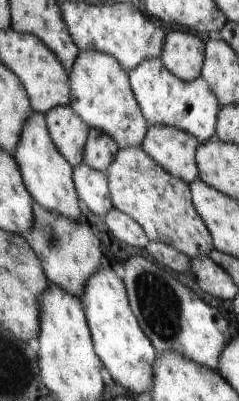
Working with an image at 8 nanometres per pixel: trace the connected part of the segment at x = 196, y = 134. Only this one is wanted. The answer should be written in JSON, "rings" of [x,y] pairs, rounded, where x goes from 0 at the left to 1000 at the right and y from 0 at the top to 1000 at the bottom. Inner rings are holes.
{"rings":[[[669,142],[598,150],[569,170],[536,177],[540,207],[603,294],[628,312],[703,312],[778,327],[828,357],[904,339],[908,289],[921,259],[874,209],[845,195],[774,202],[724,187]]]}

